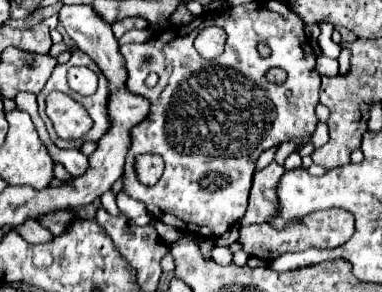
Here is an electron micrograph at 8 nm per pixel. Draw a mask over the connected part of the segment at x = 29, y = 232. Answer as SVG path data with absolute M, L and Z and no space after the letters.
M28 220L26 224L22 224L22 228L16 228L22 238L26 238L30 244L46 244L54 240L54 234L50 234L50 230L44 230L44 226L36 220Z

